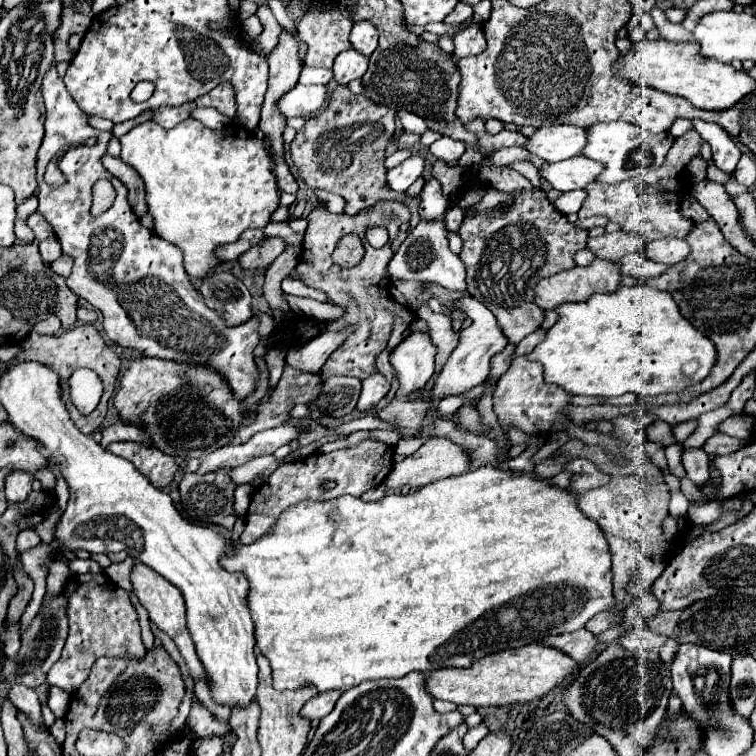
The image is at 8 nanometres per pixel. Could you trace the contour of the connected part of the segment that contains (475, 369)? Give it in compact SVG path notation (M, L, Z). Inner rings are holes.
M463 297L463 299L457 299L455 305L467 315L471 317L471 326L462 329L461 341L457 345L457 349L451 353L447 365L443 367L443 371L439 373L433 389L431 389L431 399L433 401L441 401L445 397L451 397L451 395L465 395L467 391L471 391L473 387L477 387L479 383L485 381L487 373L489 373L489 363L491 363L491 357L495 353L499 353L509 341L505 339L501 327L497 327L497 321L493 317L493 313L487 311L485 305L481 305L477 299L473 297Z

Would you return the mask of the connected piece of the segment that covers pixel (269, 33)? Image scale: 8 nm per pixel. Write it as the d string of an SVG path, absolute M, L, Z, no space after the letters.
M263 3L263 5L259 5L259 9L257 9L257 13L255 13L257 17L259 17L259 21L263 23L263 33L255 39L255 51L259 51L261 55L269 55L271 53L271 49L277 45L277 37L279 37L279 33L281 33L281 25L277 23L277 19L275 19L275 15L271 13L271 9Z

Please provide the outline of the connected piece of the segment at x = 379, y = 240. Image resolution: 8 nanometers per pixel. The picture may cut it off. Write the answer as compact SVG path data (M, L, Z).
M377 226L366 230L365 237L368 243L376 249L383 247L389 240L388 232L385 227Z

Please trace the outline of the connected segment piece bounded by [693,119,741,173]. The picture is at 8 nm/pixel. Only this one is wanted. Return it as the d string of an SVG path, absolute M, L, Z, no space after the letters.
M693 119L693 127L701 135L701 139L705 139L711 145L713 163L717 165L717 169L721 169L725 173L733 173L737 167L737 161L741 157L741 151L737 149L735 141L715 123L707 123L703 119Z

